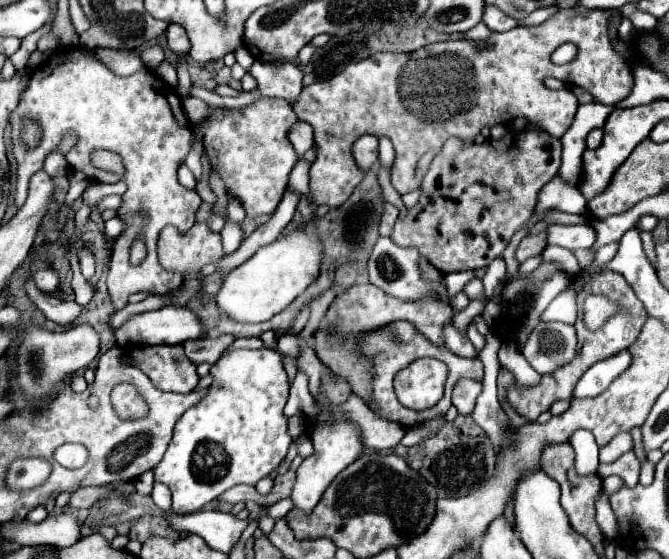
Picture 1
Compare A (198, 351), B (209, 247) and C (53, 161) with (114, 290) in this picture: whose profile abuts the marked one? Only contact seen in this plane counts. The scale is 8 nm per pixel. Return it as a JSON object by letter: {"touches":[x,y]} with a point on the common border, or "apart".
{"A":"apart","B":{"touches":[158,256]},"C":{"touches":[46,157]}}

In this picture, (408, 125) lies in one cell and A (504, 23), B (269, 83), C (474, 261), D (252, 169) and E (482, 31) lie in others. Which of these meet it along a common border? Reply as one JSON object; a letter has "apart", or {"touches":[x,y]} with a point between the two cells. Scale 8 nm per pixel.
{"A":{"touches":[506,31]},"B":{"touches":[297,96]},"C":{"touches":[452,137]},"D":{"touches":[293,112]},"E":{"touches":[479,40]}}

